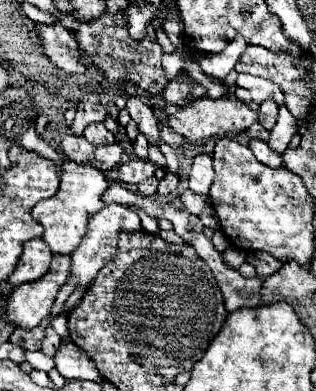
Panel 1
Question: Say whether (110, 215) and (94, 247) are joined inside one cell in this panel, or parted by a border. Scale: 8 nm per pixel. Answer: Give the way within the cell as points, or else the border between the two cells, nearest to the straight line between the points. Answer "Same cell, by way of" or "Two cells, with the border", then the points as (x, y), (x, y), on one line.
Same cell, by way of (103, 229)

